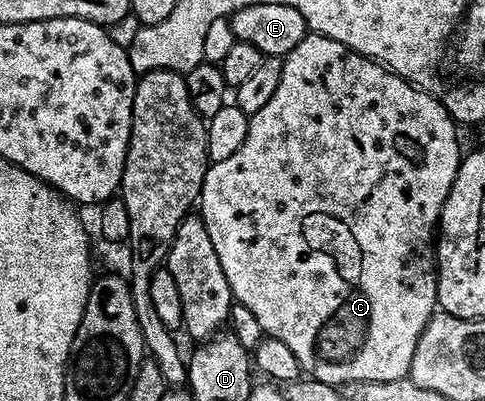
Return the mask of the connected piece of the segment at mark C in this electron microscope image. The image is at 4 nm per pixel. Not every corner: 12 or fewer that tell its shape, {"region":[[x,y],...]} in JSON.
{"region":[[283,56],[198,216],[333,385],[411,372],[460,168],[437,96]]}

